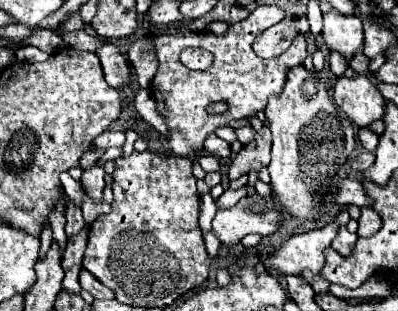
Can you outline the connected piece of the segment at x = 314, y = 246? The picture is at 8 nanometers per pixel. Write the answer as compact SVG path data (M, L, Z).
M341 206L339 214L335 216L333 222L329 222L329 224L323 226L323 228L315 228L315 230L311 230L311 232L303 232L303 234L291 236L287 242L283 242L283 246L281 246L279 250L275 250L275 254L267 254L267 256L259 254L259 256L257 256L257 258L259 258L259 264L263 264L265 270L275 270L275 272L285 274L285 276L293 274L293 276L299 276L299 278L307 280L307 282L311 284L311 288L315 290L315 294L329 294L329 286L331 286L331 284L329 284L329 280L325 280L325 278L321 276L323 250L325 250L327 246L331 246L333 238L337 236L337 228L341 228L341 224L347 224L349 220L351 220L351 216L349 216L349 212L347 212L347 206Z

